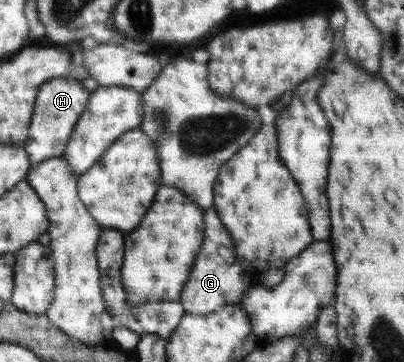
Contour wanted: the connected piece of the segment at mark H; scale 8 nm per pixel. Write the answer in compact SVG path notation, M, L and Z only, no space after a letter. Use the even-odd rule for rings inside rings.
M73 78L51 79L38 87L35 107L29 123L28 138L24 143L30 167L62 155L79 116L87 107L89 96L87 89Z

